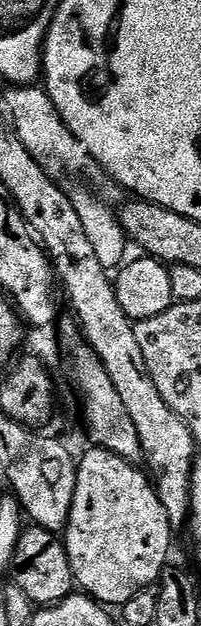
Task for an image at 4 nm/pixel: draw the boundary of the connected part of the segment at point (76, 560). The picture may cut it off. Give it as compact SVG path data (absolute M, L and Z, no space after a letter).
M89 449L77 463L75 497L71 501L69 523L63 532L65 552L73 570L73 582L84 594L109 609L119 609L135 593L154 586L161 578L161 570L170 562L169 546L175 528L167 521L167 509L157 496L157 490L140 466L127 462L110 451Z

